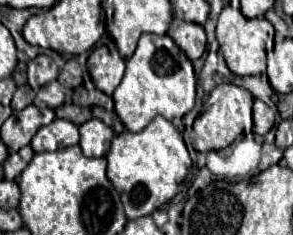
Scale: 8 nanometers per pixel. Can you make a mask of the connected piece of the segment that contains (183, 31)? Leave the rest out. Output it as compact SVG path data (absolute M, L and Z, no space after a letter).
M174 18L168 34L174 38L174 42L178 42L178 46L182 46L182 50L186 50L190 60L200 58L206 50L206 32L194 22L182 22L180 18Z

